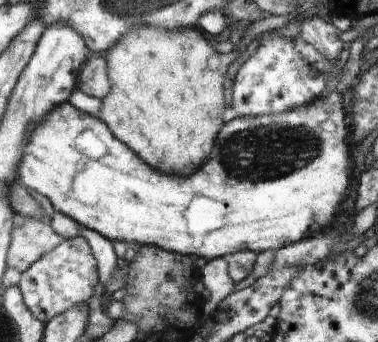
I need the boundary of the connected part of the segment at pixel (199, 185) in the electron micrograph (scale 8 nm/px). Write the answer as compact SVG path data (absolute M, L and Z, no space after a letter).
M336 88L331 91L325 89L310 104L292 108L292 110L282 112L282 114L242 116L228 121L228 124L224 124L219 132L213 155L192 176L170 176L168 173L158 172L147 161L142 160L139 153L132 152L132 149L128 148L124 141L116 137L108 126L104 124L104 121L76 110L70 103L60 103L60 106L56 107L47 116L47 120L40 124L39 130L32 136L32 142L28 144L27 151L24 152L24 158L20 160L19 175L16 176L16 181L22 183L28 190L34 190L34 192L46 196L55 211L62 212L62 214L69 216L82 227L93 230L112 242L119 240L128 244L137 242L149 244L167 249L170 252L202 257L207 261L219 259L220 257L243 250L251 250L256 253L278 250L286 245L313 237L318 228L322 228L324 224L328 224L334 218L334 212L340 208L340 202L342 202L342 198L348 192L348 186L350 186L348 174L350 174L352 164L350 164L350 158L348 158L348 146L346 146L346 134L348 132L346 132L346 126L344 126L344 108L342 108L342 98L340 96L342 96L342 93L338 92Z

